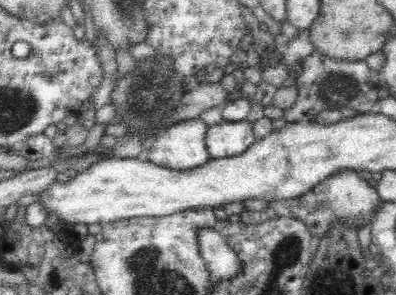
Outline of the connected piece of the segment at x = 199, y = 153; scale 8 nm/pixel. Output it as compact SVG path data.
M200 117L178 122L153 140L148 161L171 170L203 166L211 159L205 142L208 129Z

